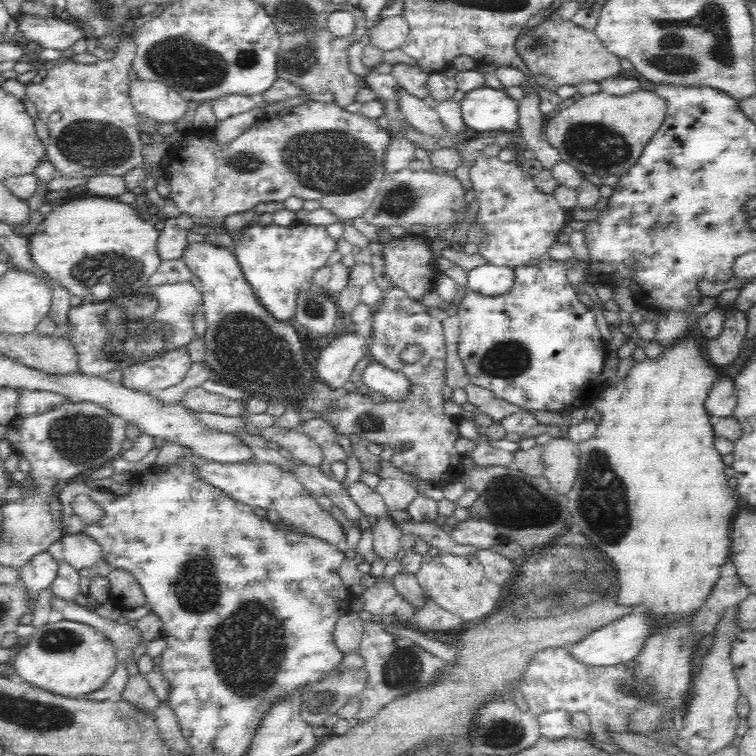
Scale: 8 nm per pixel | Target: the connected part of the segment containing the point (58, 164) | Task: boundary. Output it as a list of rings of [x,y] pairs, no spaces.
[[[132,32],[122,42],[119,49],[109,57],[98,59],[94,64],[76,63],[67,58],[60,64],[48,70],[47,77],[41,83],[26,82],[27,103],[33,108],[39,119],[49,128],[49,138],[46,142],[47,159],[54,165],[57,175],[72,180],[84,176],[110,174],[121,177],[129,170],[144,164],[142,158],[142,130],[138,124],[138,113],[128,97],[128,88],[133,73],[131,62],[136,50],[137,32]]]

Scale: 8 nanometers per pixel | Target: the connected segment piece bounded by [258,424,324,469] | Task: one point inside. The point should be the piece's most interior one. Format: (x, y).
(301, 447)

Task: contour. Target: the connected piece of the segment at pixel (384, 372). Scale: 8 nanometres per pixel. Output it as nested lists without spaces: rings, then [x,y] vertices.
[[[373,359],[363,370],[361,380],[364,391],[380,392],[387,401],[400,402],[410,394],[410,381],[402,370],[392,370]]]

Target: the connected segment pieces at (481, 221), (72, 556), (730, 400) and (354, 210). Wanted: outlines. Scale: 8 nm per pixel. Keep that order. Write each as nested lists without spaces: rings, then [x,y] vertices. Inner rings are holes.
[[[480,152],[480,156],[472,164],[469,177],[475,198],[479,202],[476,225],[484,227],[489,234],[487,240],[479,245],[477,252],[490,264],[512,267],[513,269],[524,267],[526,262],[549,252],[551,247],[558,242],[561,228],[568,224],[570,211],[561,208],[553,194],[538,191],[532,181],[533,176],[523,171],[519,161],[502,162],[498,156],[487,158]]]
[[[66,534],[61,541],[63,561],[76,571],[94,568],[103,560],[101,546],[86,534]]]
[[[730,377],[720,378],[709,390],[708,397],[704,402],[704,408],[715,423],[724,417],[730,417],[736,406],[735,384]]]
[[[310,100],[295,108],[289,107],[278,113],[270,113],[259,119],[254,126],[251,126],[246,132],[231,140],[227,145],[218,145],[216,139],[214,139],[214,135],[210,131],[203,132],[196,128],[188,129],[187,132],[182,133],[181,139],[178,142],[173,143],[172,146],[170,145],[167,152],[169,165],[166,166],[165,175],[168,182],[170,182],[170,201],[176,204],[180,214],[189,214],[191,221],[195,222],[195,224],[200,224],[200,226],[206,226],[210,222],[222,226],[227,216],[252,210],[259,202],[283,201],[286,198],[290,198],[290,196],[298,196],[304,200],[318,200],[320,206],[332,212],[338,221],[360,218],[370,208],[385,175],[385,152],[390,141],[391,132],[388,129],[380,127],[377,119],[366,118],[360,113],[347,112],[345,109],[339,108],[338,104],[335,104],[334,101],[326,103]]]

